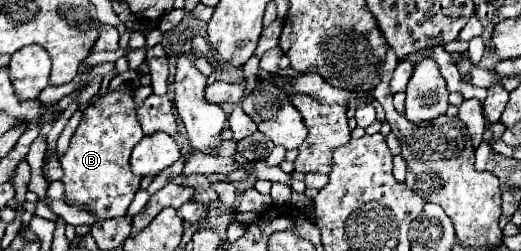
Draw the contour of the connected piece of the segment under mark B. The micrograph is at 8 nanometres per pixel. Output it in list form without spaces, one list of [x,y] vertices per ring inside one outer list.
[[[122,84],[114,90],[106,90],[96,104],[84,110],[68,150],[60,158],[64,170],[64,202],[76,208],[88,206],[88,212],[94,214],[98,222],[124,216],[134,194],[140,190],[142,176],[132,174],[130,154],[142,136],[144,132],[136,120],[134,88]]]

